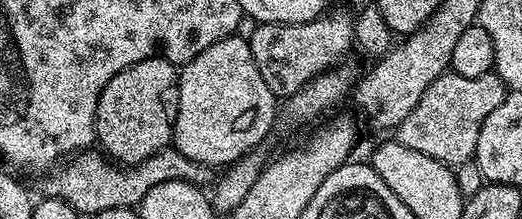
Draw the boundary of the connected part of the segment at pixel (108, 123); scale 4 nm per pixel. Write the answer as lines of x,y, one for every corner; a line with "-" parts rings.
159,55
135,62
127,70
115,74
115,78
107,82
97,107
96,143
100,151
110,160
128,166
170,147
173,123
177,121
178,79
178,65

